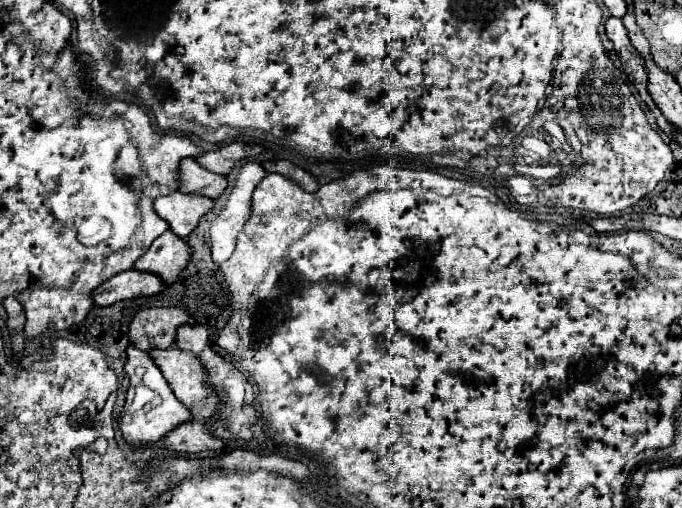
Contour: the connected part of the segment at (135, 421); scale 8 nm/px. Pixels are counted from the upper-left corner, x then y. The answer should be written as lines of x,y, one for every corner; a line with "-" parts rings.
129,345
125,373
131,379
131,387
127,391
127,401
125,401
125,409
123,409
123,423
119,425
119,429
121,429
127,443
139,445
139,443
159,441
167,433
171,433
175,427
179,427
185,419
191,417
189,409
173,395
171,387
167,387
167,381
163,379
159,367
153,363
153,359
147,351
141,351
135,345

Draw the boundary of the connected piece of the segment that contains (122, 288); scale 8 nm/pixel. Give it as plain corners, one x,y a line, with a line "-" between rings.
129,269
125,273
119,273
119,275
111,277
103,285
99,285
91,293
91,299
93,299
93,303
97,307
109,307
109,305
113,305
117,301
161,293
163,287
165,285
163,285
163,281
159,277

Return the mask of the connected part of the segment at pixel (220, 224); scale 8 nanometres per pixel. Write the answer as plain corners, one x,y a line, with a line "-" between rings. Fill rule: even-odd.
245,163
237,175
235,187
217,215
217,219
211,223
209,237
211,237
211,255
215,263
223,263
231,257
235,249
235,237
237,231
247,221
247,215
251,213
251,195
255,185
265,177
265,169
259,163

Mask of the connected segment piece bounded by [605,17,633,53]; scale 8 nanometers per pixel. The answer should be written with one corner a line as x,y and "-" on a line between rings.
615,17
607,19
607,23
605,23
605,33
607,33
607,37
611,39
611,43
613,43
613,47
615,47
617,53
619,53
623,47
633,53
633,47
631,47
631,43
629,43
629,39
627,39
627,31
625,31
621,19
615,19

